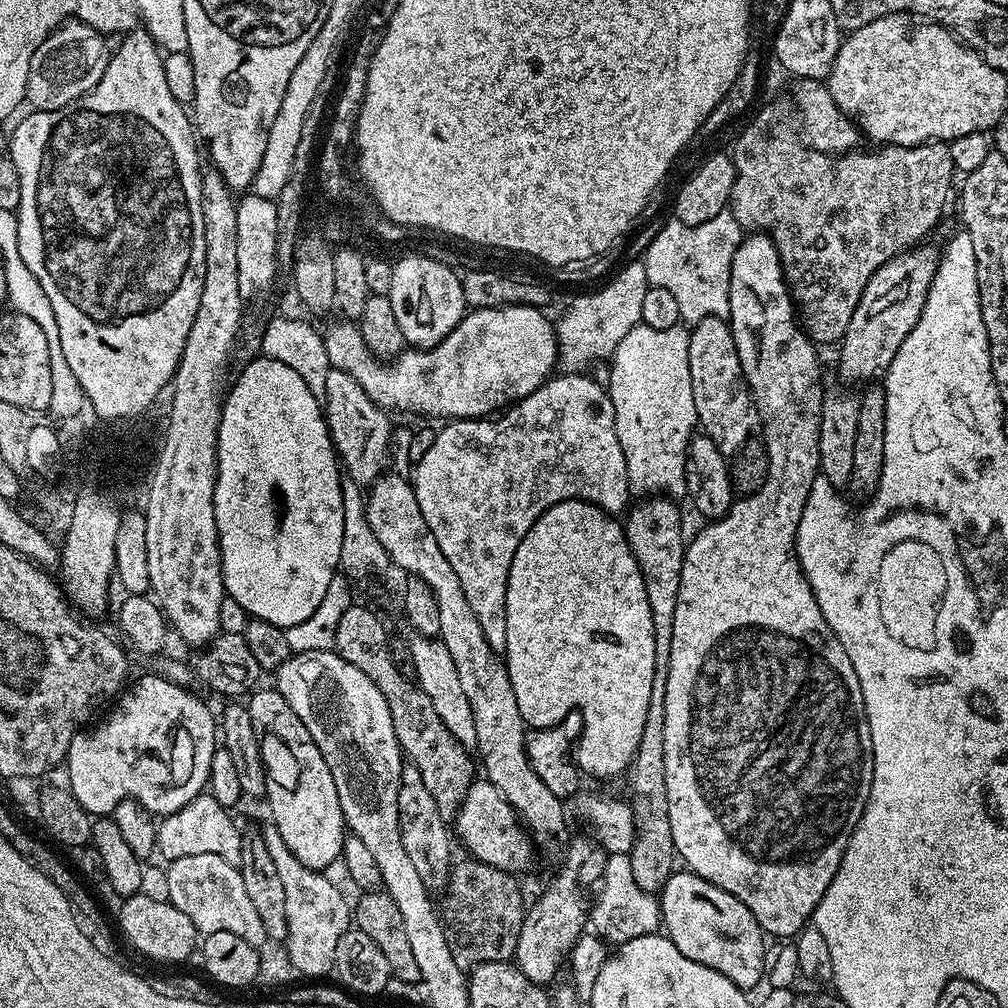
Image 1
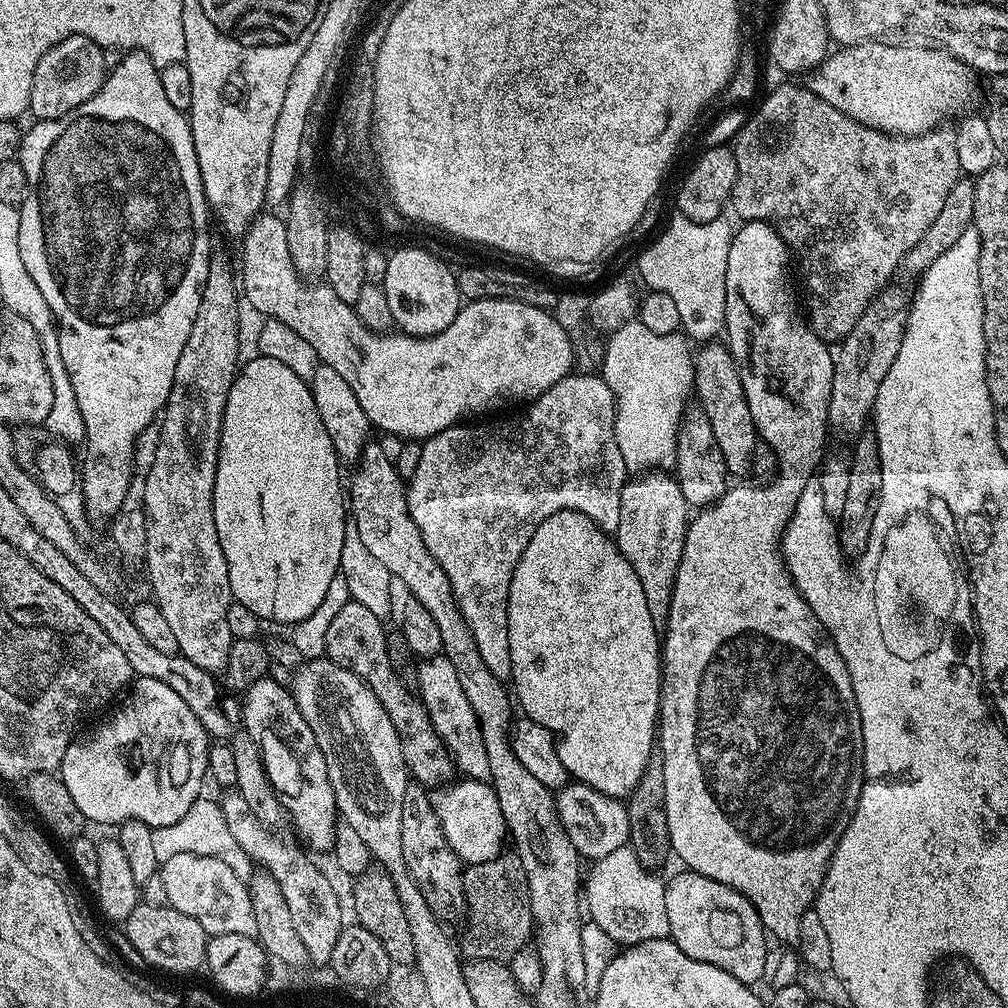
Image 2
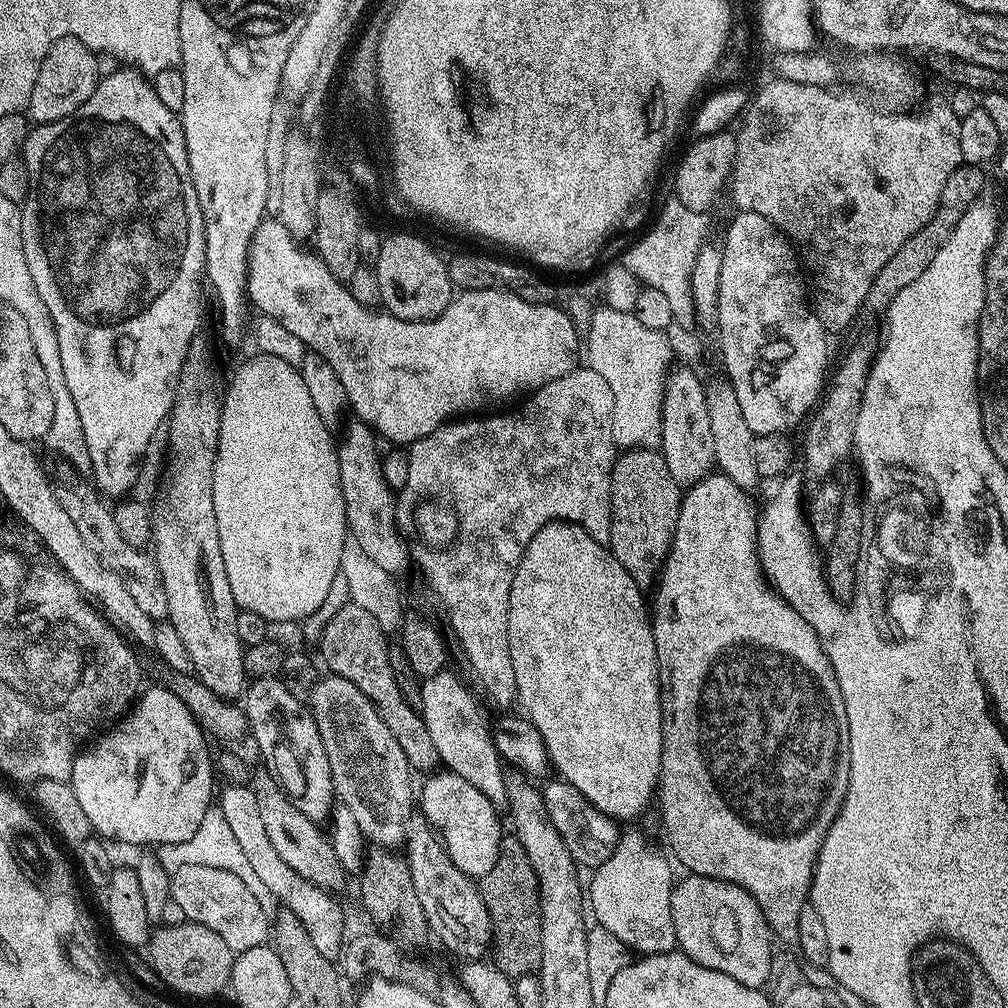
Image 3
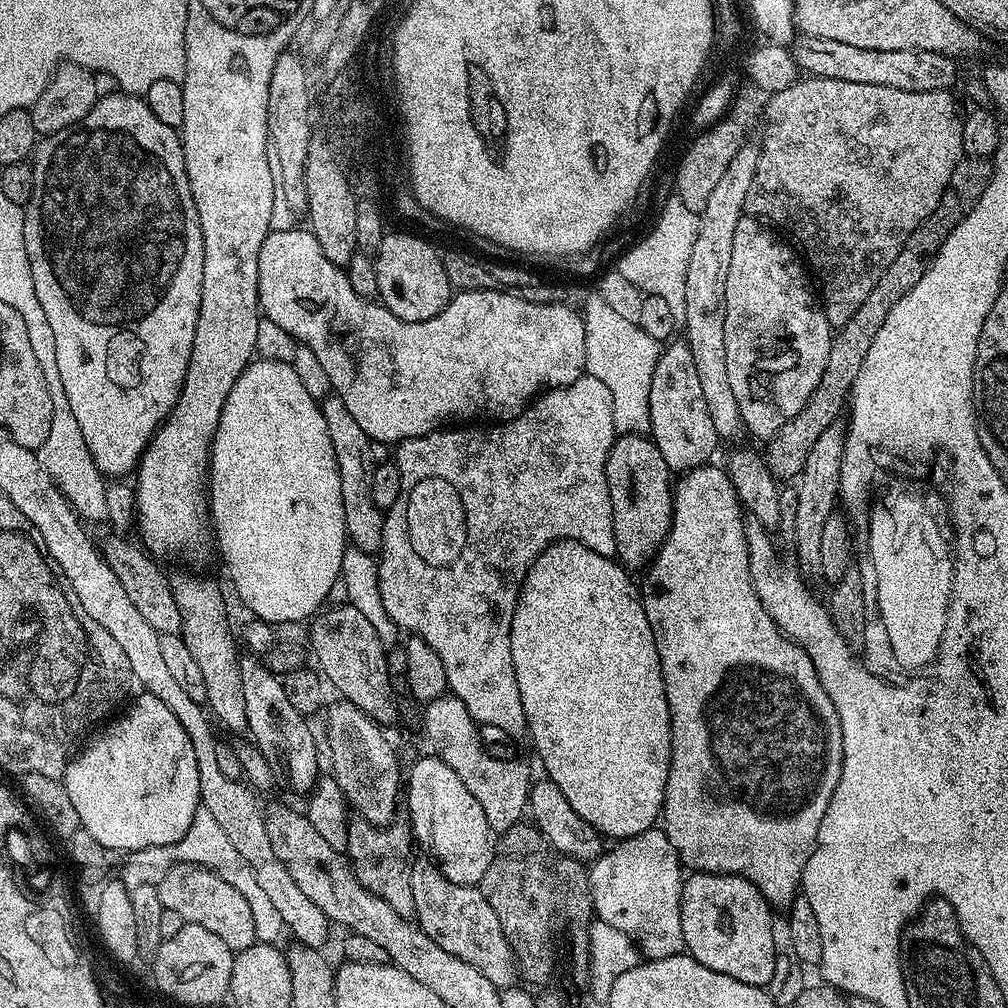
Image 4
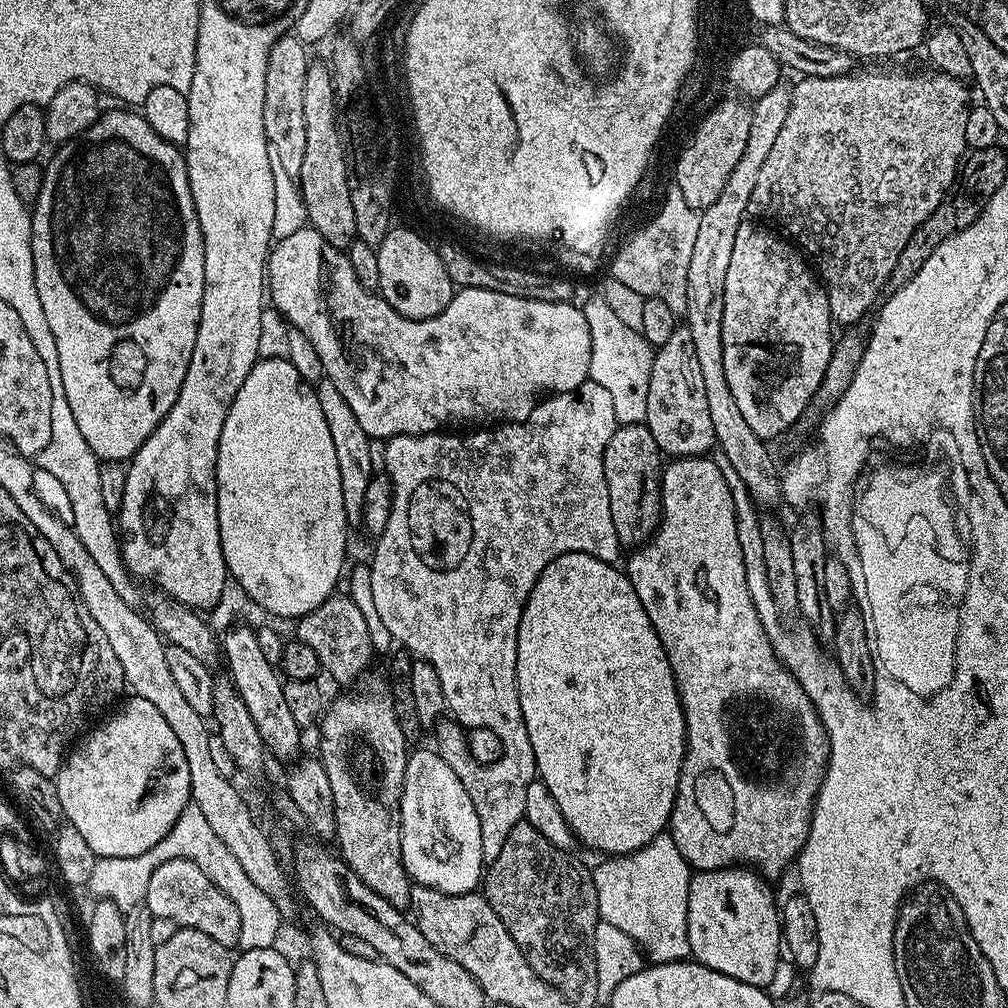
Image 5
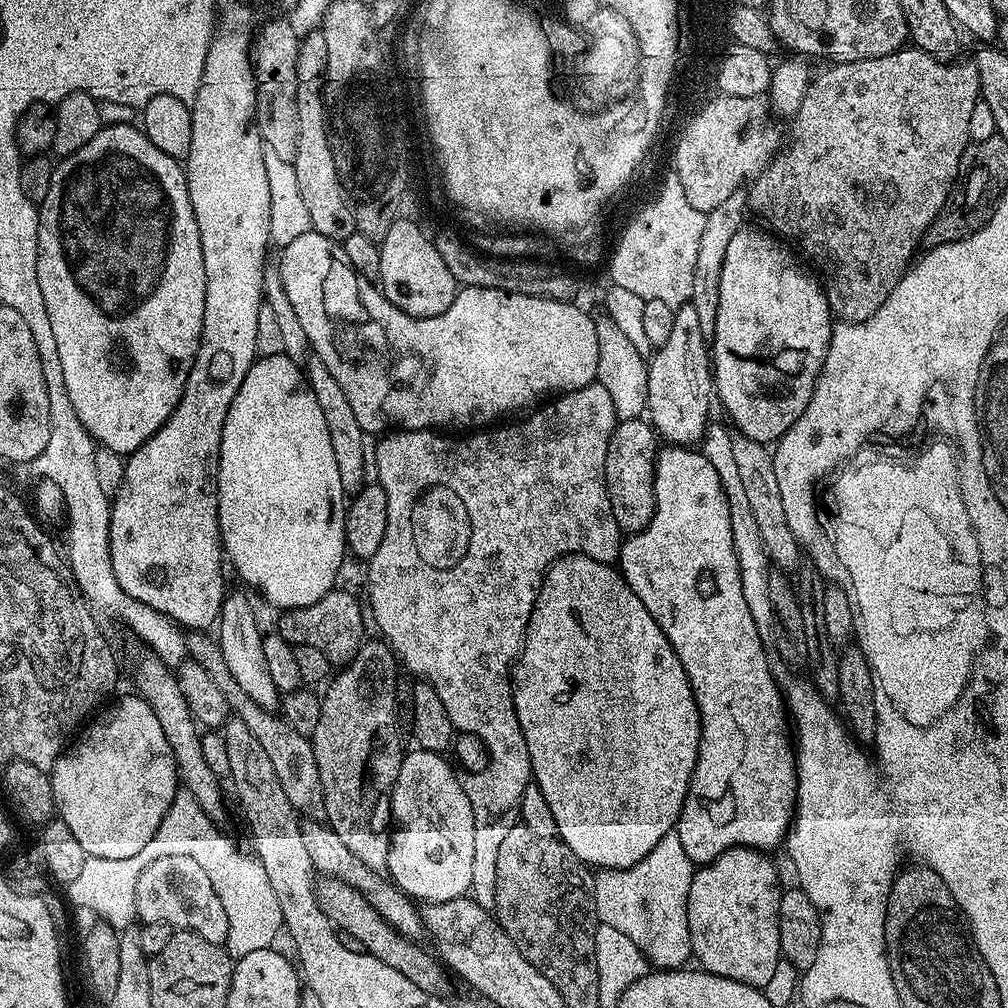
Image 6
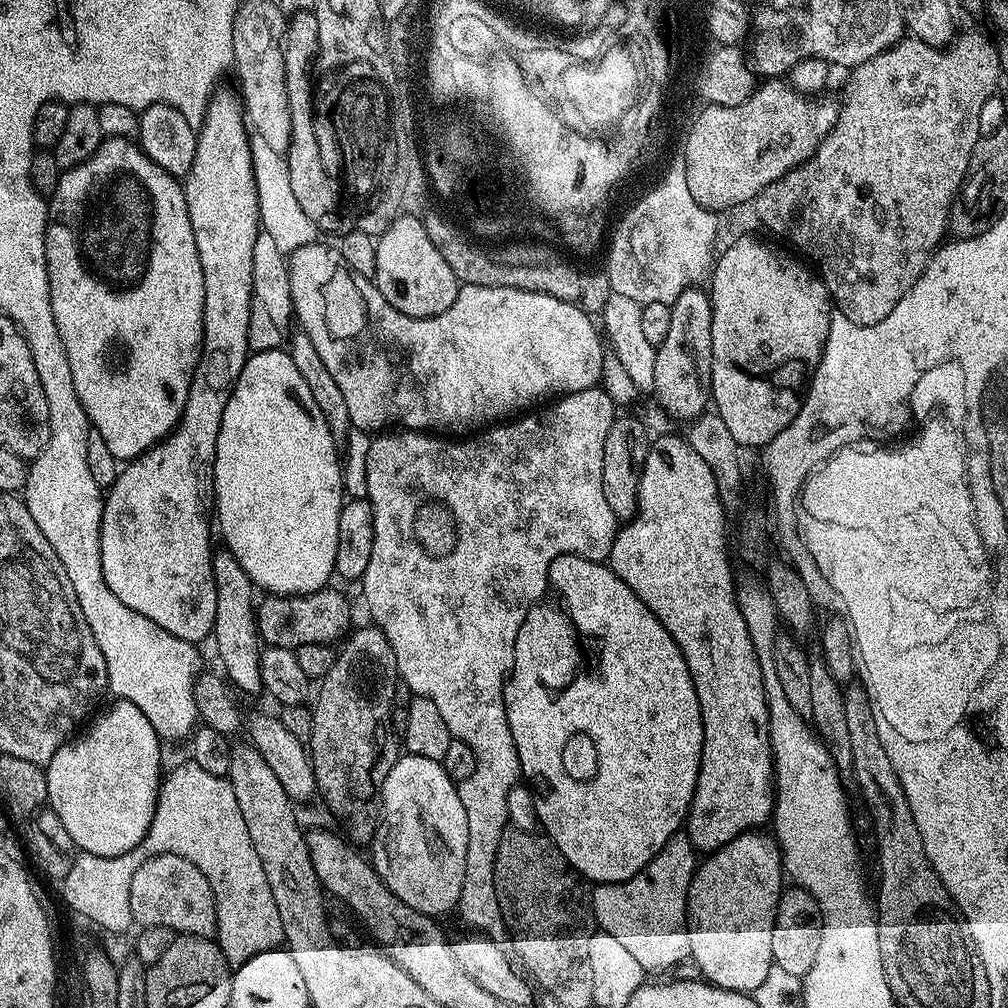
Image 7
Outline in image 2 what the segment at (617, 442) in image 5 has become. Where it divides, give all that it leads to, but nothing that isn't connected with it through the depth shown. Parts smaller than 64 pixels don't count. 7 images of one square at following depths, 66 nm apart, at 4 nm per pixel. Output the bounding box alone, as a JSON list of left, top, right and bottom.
[614,470,690,614]

